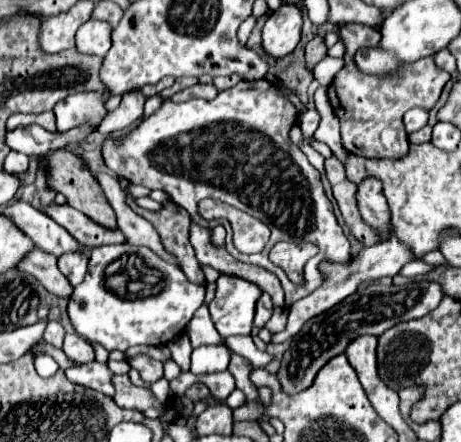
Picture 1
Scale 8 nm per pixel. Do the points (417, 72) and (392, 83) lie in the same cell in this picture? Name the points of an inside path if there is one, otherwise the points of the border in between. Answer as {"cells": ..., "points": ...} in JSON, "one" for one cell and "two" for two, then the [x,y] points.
{"cells":"one","points":[[404,82]]}

